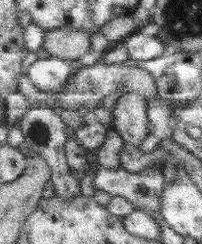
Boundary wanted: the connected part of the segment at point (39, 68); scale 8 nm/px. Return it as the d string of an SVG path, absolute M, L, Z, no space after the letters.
M50 56L37 59L29 66L26 73L38 90L50 95L64 91L71 76L71 67L66 60Z

